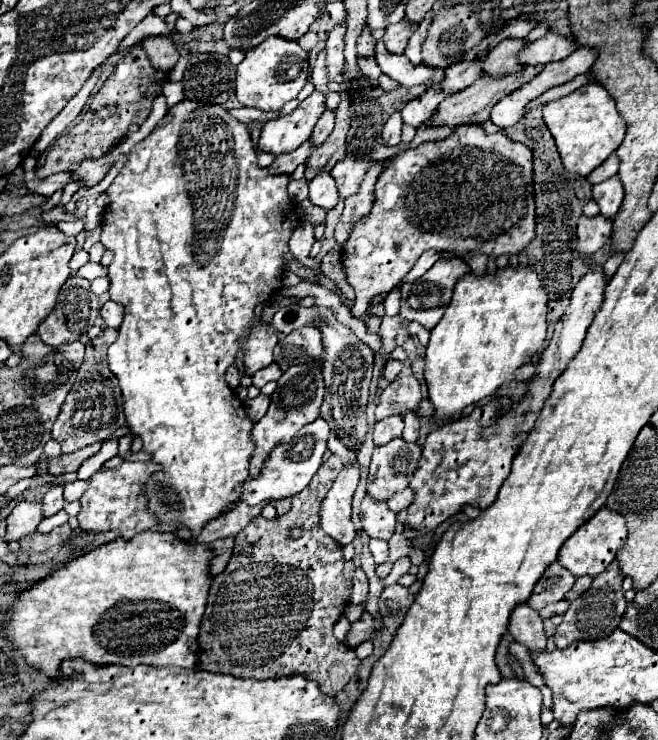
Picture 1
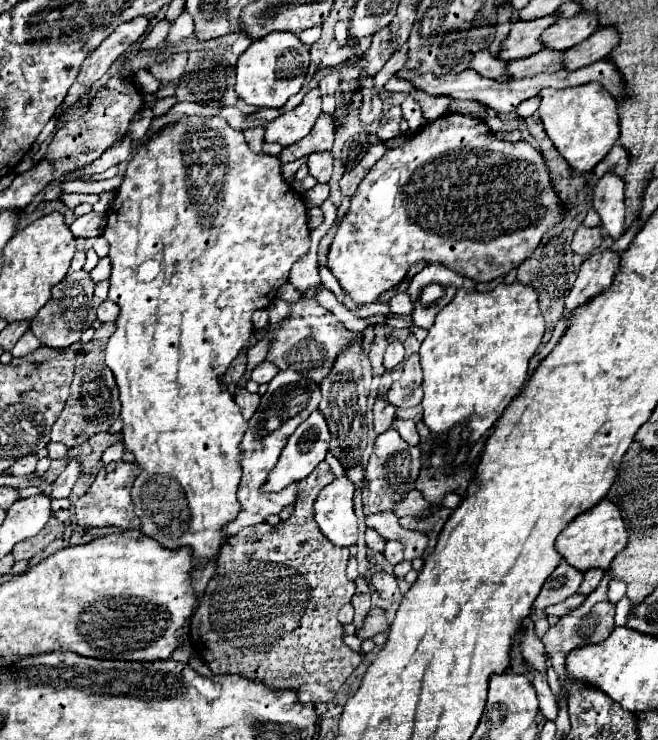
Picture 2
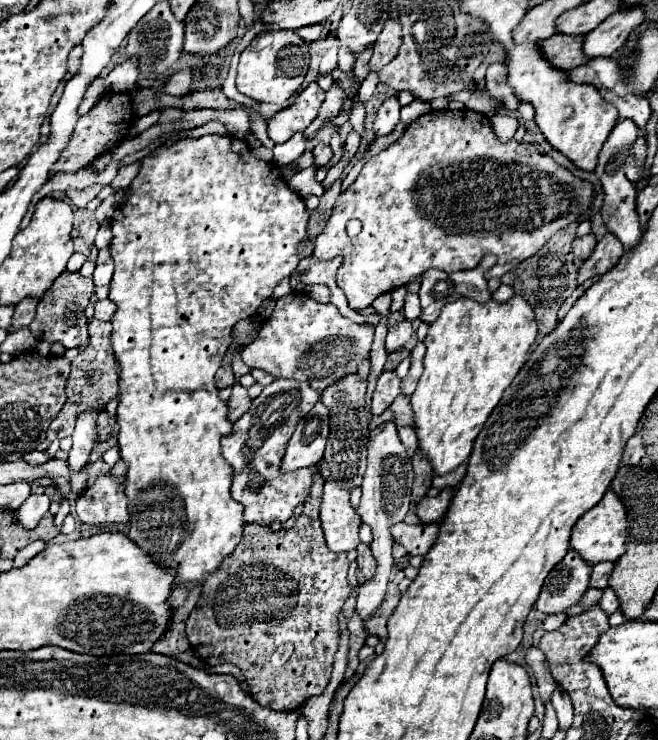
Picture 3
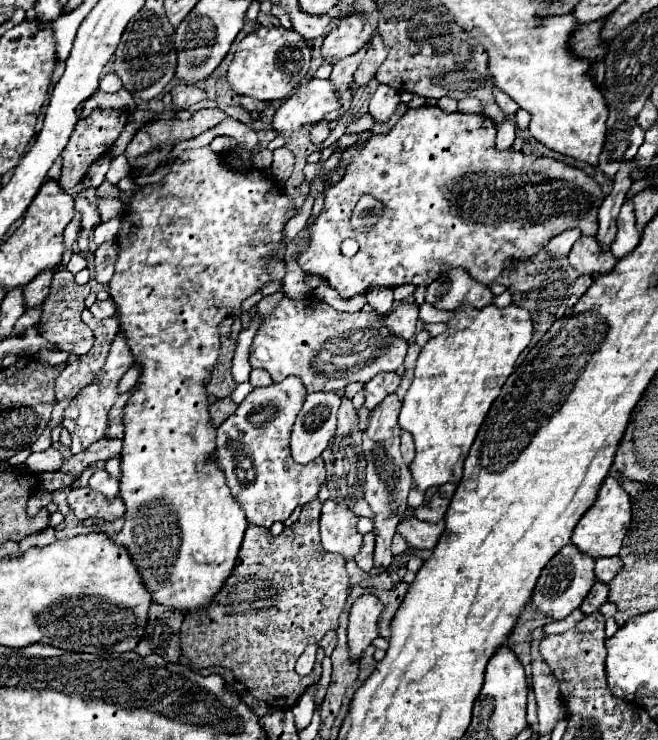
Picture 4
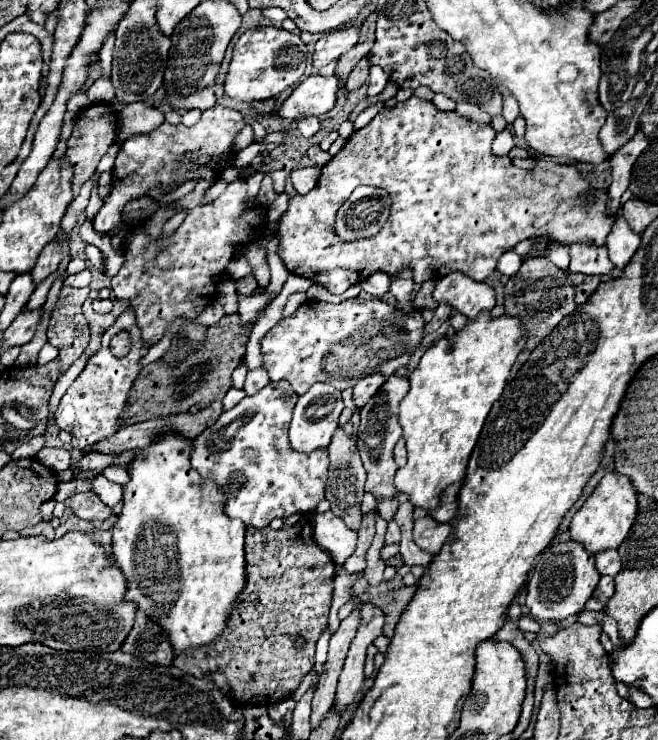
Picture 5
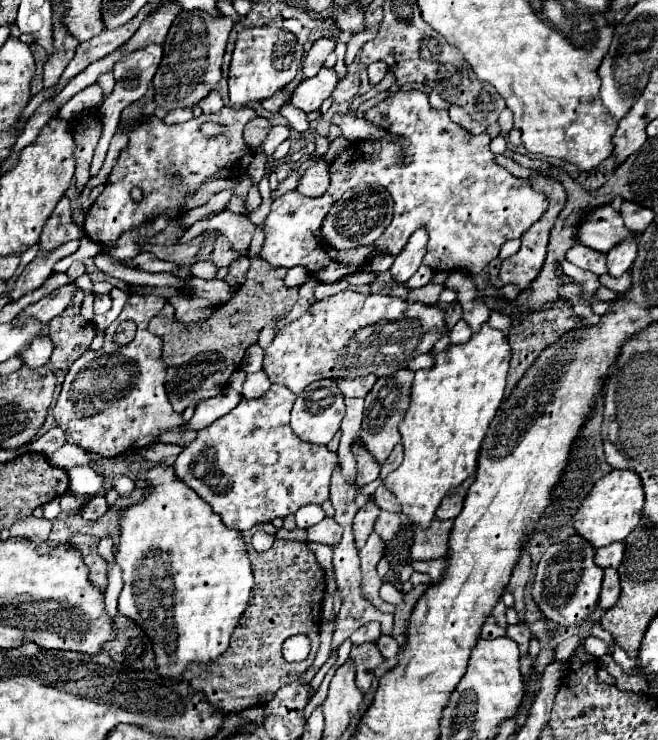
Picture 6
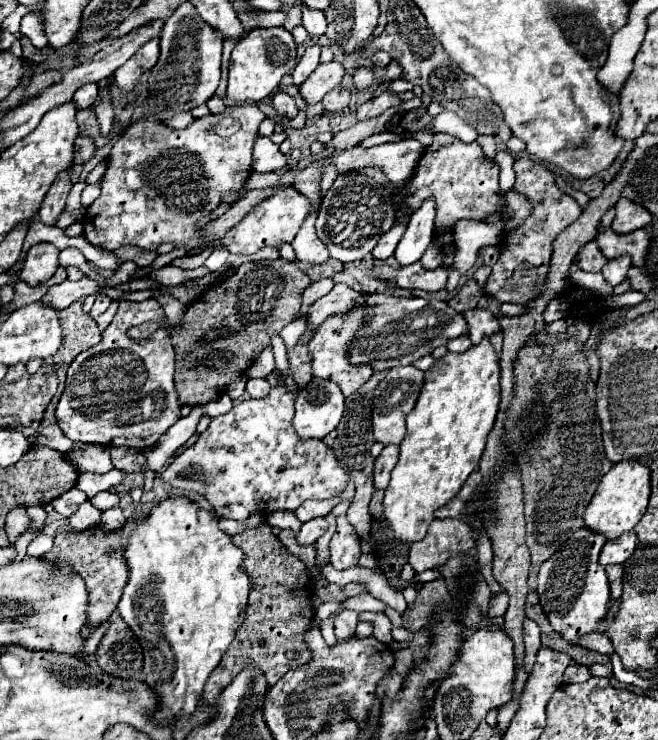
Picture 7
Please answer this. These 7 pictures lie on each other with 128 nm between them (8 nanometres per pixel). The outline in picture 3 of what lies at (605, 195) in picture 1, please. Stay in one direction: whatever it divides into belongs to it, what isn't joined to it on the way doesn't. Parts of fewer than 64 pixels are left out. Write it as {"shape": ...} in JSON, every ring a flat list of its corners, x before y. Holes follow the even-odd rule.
{"shape":[[618,120,618,124,612,128,612,132,610,132,610,136,608,136,608,140,604,142,604,148,602,148,602,152,600,152,600,156,598,156,598,166,596,166,596,174,600,176,600,182,602,182,602,188,604,188,604,206,602,206,602,210,606,208,606,206,610,206,610,204,614,204,610,210,612,210,612,214,604,214,602,212,602,218,604,218,604,224,606,224,606,228,610,230,610,232,614,232,616,236,618,236,618,240,622,242,622,246,624,246,624,252,628,252,630,248,634,248,640,240,642,240,642,230,640,230,640,224,638,224,638,214,636,214,636,188,634,188,634,184,626,178,626,174,624,174,624,164,626,164,626,158,628,158,628,154,630,154,630,148,632,148,632,144,636,142,636,138,638,138,638,134,640,134,640,130,636,128,636,124,632,124,632,120]]}

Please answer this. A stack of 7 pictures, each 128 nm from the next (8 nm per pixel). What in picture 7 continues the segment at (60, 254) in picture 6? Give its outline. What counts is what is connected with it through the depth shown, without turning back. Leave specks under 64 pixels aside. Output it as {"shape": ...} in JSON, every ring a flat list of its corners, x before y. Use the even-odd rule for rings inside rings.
{"shape":[[48,242,34,244,28,250,24,268,20,272,20,280,28,282,30,286,38,286,40,282,46,282,54,276,58,268,58,248]]}

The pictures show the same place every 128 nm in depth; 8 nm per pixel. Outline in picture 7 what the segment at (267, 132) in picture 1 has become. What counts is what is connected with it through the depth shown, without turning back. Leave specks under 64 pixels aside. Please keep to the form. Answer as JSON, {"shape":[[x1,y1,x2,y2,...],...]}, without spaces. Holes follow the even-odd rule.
{"shape":[[328,62,328,64,320,64,308,78,306,82,300,86,300,94,308,104,316,104,324,98,326,92,334,90,344,76,344,68,338,62]]}

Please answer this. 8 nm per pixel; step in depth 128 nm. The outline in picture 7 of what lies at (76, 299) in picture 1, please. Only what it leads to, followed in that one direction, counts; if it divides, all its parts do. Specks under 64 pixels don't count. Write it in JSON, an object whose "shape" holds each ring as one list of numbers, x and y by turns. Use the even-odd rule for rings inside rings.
{"shape":[[80,302,70,304,60,310,60,326,62,326,62,346,52,358,56,366,68,366,80,352,96,346,102,336,100,330,84,310]]}

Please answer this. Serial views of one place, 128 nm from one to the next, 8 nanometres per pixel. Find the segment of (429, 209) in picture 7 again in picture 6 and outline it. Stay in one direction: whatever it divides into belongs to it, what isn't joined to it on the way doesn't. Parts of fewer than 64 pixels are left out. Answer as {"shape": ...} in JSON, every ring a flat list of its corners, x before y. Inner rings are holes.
{"shape":[[418,228,408,244,404,246,404,250,396,256,390,274,394,276,394,280,398,284,406,284,406,280,418,270,418,266,422,264,422,258,426,254,426,244,428,244,428,232,424,228]]}

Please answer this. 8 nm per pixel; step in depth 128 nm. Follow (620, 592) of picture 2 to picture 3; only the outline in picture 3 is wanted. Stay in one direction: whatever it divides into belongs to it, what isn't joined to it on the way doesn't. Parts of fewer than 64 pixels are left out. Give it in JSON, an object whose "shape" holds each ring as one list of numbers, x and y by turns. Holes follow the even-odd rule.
{"shape":[[606,588,604,590,604,596,602,596,602,600,600,600,600,608,610,616,610,614,614,614,616,610,618,610,618,600,616,600,616,594,610,590,610,588]]}

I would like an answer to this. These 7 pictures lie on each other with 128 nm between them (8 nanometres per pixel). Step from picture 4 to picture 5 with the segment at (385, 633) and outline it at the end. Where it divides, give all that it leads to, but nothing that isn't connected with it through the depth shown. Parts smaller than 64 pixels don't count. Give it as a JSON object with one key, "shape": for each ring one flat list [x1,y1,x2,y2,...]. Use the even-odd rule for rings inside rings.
{"shape":[[402,586,400,590,388,592,386,596,366,596,368,602,374,602,376,606,380,606,386,614,386,624,384,624,384,636,392,638,394,636,394,628,402,616,402,612,406,610,406,606,410,604,410,600,414,598,416,586]]}

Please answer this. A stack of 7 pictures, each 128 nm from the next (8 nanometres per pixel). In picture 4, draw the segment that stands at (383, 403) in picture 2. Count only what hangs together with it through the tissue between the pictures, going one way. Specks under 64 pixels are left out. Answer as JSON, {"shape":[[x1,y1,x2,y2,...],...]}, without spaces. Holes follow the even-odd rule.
{"shape":[[380,372,376,374,370,382,364,384,364,406,368,410,376,408,376,404,380,404,380,400,384,400,384,396,396,392,400,384,400,376,396,372]]}

